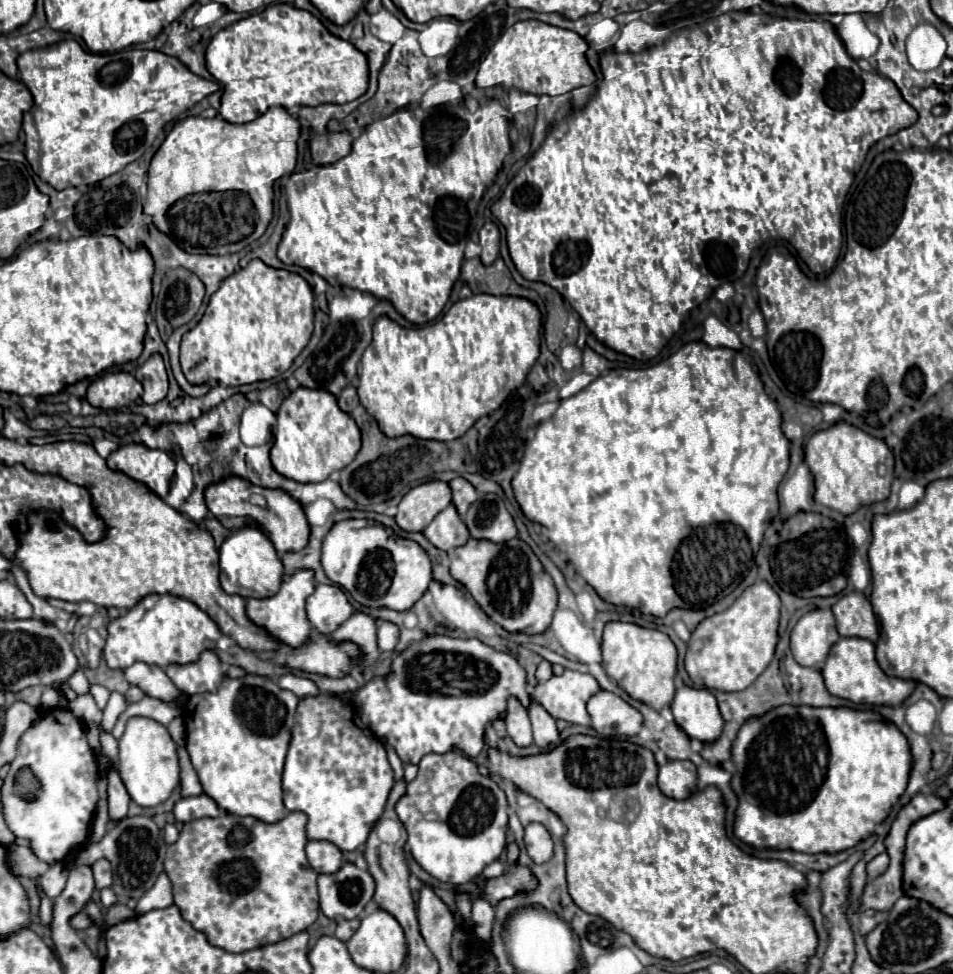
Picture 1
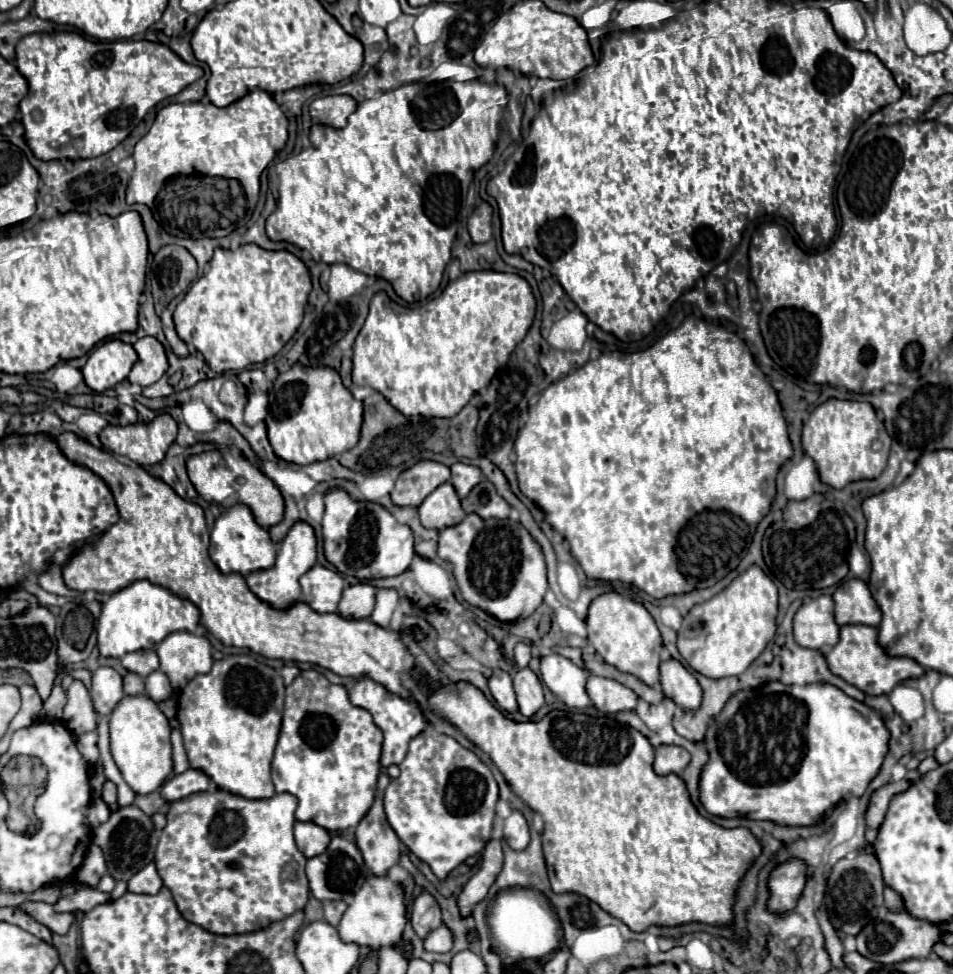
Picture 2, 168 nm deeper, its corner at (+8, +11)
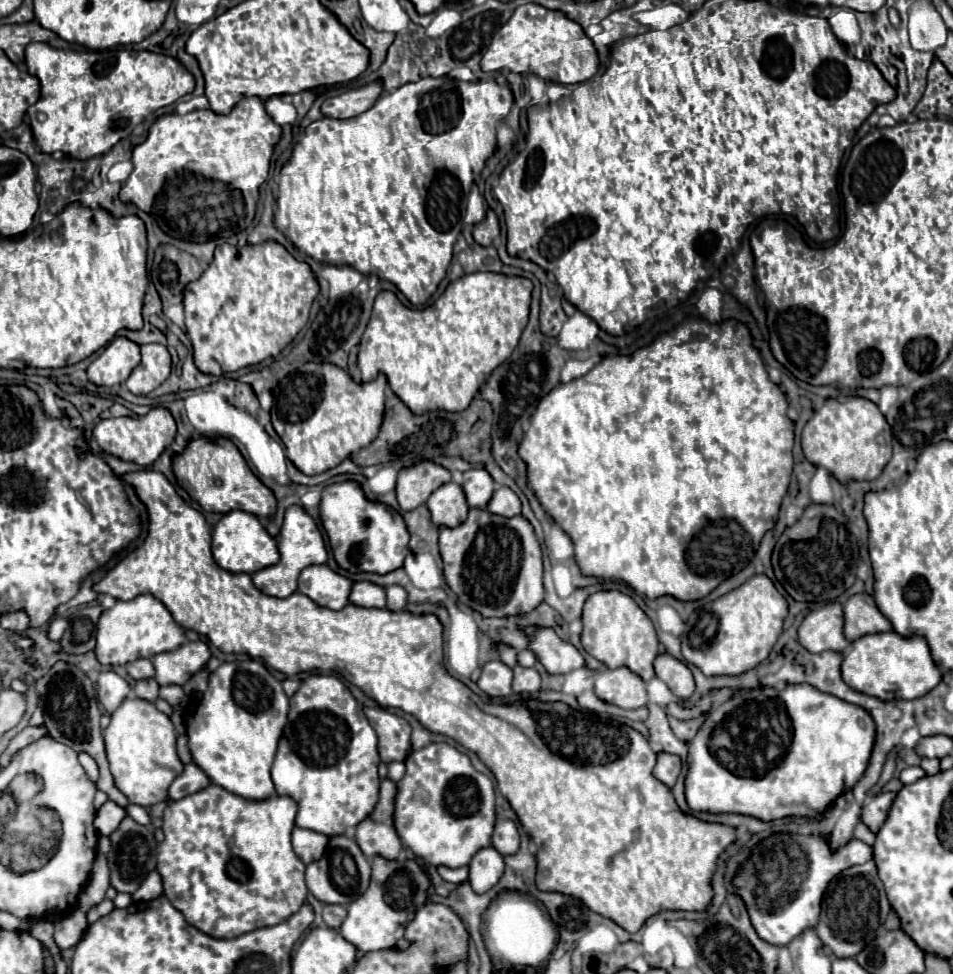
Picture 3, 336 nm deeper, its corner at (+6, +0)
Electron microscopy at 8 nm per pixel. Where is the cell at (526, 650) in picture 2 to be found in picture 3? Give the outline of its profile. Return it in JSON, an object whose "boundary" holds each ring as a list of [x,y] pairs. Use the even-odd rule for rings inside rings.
{"boundary":[[[499,643],[499,657],[503,663],[507,663],[509,667],[515,667],[517,665],[515,655],[517,655],[517,651],[513,647],[509,647],[507,643]]]}

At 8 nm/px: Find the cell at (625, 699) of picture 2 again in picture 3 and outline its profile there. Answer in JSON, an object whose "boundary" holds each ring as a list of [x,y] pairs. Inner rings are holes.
{"boundary":[[[629,667],[599,669],[595,673],[595,693],[599,699],[623,709],[647,705],[647,683]]]}

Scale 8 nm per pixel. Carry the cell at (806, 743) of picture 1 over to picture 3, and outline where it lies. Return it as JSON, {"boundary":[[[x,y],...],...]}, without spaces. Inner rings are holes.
{"boundary":[[[807,683],[803,685],[787,685],[785,689],[777,691],[771,687],[757,687],[757,689],[747,689],[735,693],[731,699],[723,701],[717,705],[697,731],[697,735],[687,743],[689,745],[689,759],[687,759],[687,775],[685,775],[685,799],[687,805],[693,811],[709,811],[709,813],[743,813],[743,815],[753,815],[757,819],[769,821],[769,819],[781,819],[787,815],[803,815],[803,817],[813,817],[815,813],[823,813],[829,803],[833,803],[845,789],[851,789],[867,769],[871,749],[875,743],[875,723],[871,715],[853,703],[845,703],[843,699],[817,691],[815,687],[809,687]]]}

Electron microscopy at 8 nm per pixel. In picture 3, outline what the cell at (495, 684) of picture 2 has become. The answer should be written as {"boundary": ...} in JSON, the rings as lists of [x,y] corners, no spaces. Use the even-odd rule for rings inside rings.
{"boundary":[[[489,661],[481,669],[481,677],[477,685],[487,693],[495,697],[511,695],[511,679],[513,679],[513,669],[505,665],[503,661]]]}

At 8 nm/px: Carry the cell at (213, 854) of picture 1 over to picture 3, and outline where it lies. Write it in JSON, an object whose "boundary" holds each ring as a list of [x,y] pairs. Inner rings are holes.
{"boundary":[[[213,783],[179,801],[169,801],[161,825],[165,839],[157,847],[157,871],[163,877],[167,899],[189,925],[217,939],[233,939],[267,925],[277,925],[297,913],[305,903],[307,885],[305,863],[301,863],[291,847],[295,813],[297,803],[287,795],[249,801]]]}

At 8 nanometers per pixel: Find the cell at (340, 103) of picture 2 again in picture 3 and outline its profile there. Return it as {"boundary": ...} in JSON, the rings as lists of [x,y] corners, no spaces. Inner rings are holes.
{"boundary":[[[377,79],[359,89],[349,89],[337,97],[325,99],[321,105],[321,111],[327,117],[351,119],[351,117],[357,117],[359,113],[367,111],[369,107],[373,107],[373,103],[379,99],[381,93],[383,93],[383,83],[381,83],[381,79]]]}

